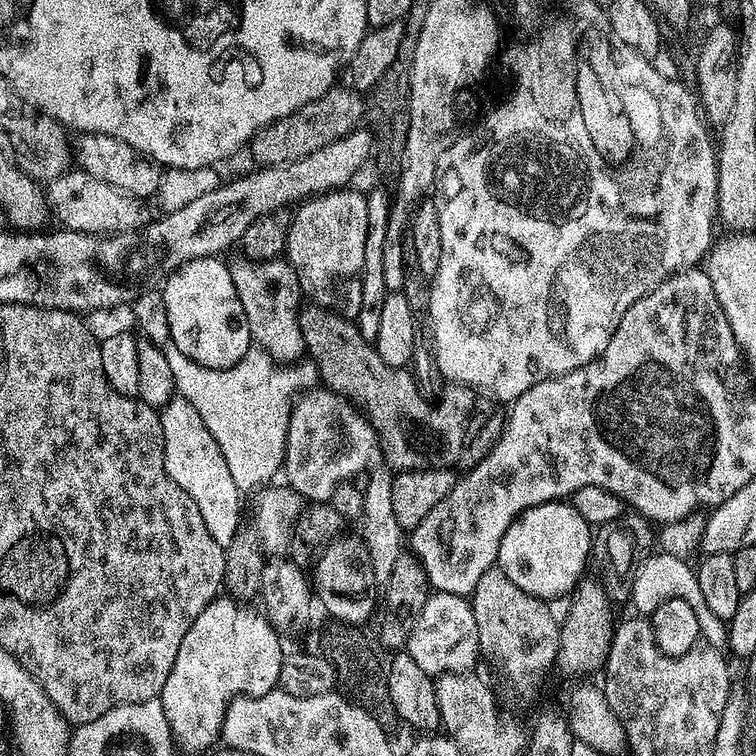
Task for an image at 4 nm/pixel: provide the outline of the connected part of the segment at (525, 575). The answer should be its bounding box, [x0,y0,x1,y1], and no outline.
[498,502,593,602]

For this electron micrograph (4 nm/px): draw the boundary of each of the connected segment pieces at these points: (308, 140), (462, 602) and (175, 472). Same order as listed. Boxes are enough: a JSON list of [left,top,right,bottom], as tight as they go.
[[246,86,365,168],[406,591,481,678],[160,394,242,545]]

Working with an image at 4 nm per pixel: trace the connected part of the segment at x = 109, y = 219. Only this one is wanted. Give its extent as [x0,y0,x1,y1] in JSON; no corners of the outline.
[46,170,144,234]

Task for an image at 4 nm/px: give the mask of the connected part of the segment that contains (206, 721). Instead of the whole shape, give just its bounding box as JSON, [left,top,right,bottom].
[158,598,281,752]

